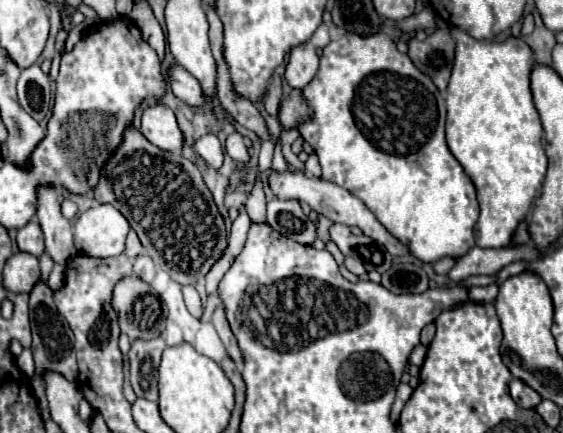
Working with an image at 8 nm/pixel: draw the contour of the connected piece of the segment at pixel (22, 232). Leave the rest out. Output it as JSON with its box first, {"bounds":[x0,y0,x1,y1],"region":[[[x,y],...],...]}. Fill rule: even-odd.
{"bounds":[16,220,44,258],"region":[[[36,220],[28,222],[24,228],[18,230],[16,242],[18,242],[20,252],[28,252],[28,254],[38,258],[44,252],[44,236],[42,236],[40,224]]]}

